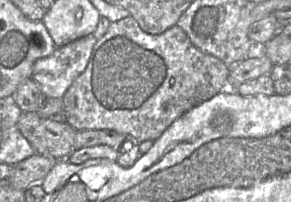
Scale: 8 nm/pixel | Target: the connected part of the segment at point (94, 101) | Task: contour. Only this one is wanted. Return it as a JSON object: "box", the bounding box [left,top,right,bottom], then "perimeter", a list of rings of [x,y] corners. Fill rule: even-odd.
{"box":[63,16,230,143],"perimeter":[[[132,16],[111,22],[106,33],[95,43],[85,70],[72,82],[63,96],[65,121],[75,130],[114,130],[124,134],[128,139],[140,143],[145,140],[158,139],[162,133],[180,116],[196,105],[211,99],[225,89],[228,89],[230,67],[217,57],[199,50],[189,39],[185,31],[178,25],[167,29],[161,34],[153,35],[141,29]]]}

